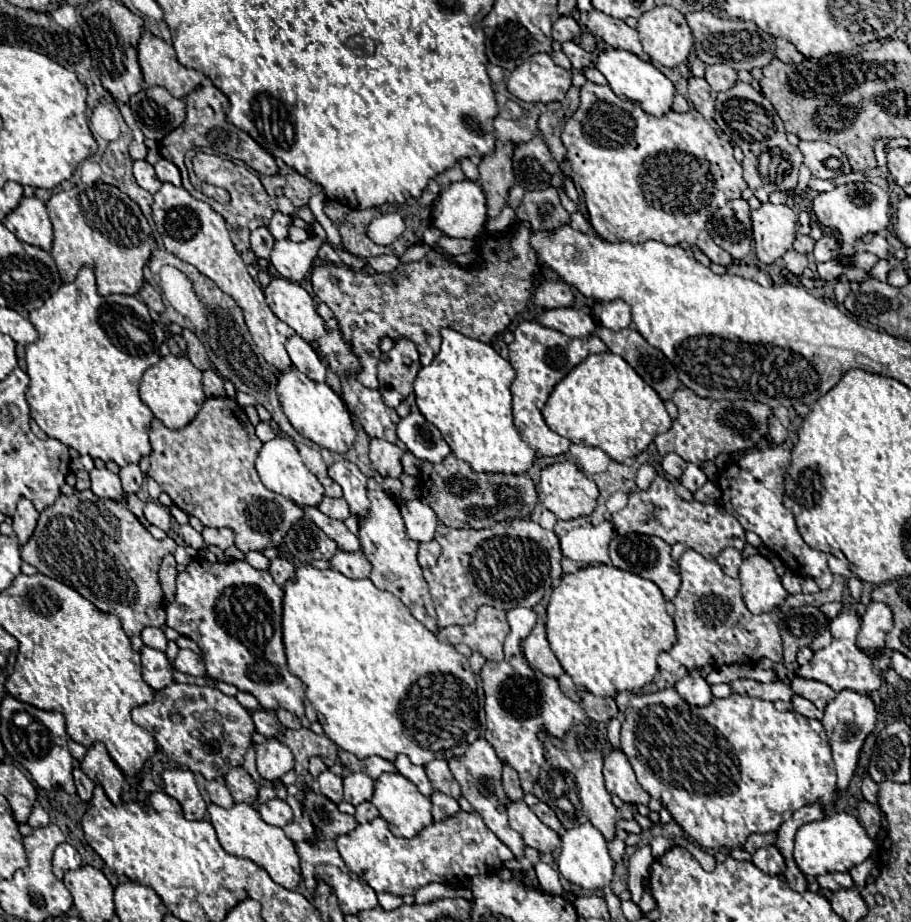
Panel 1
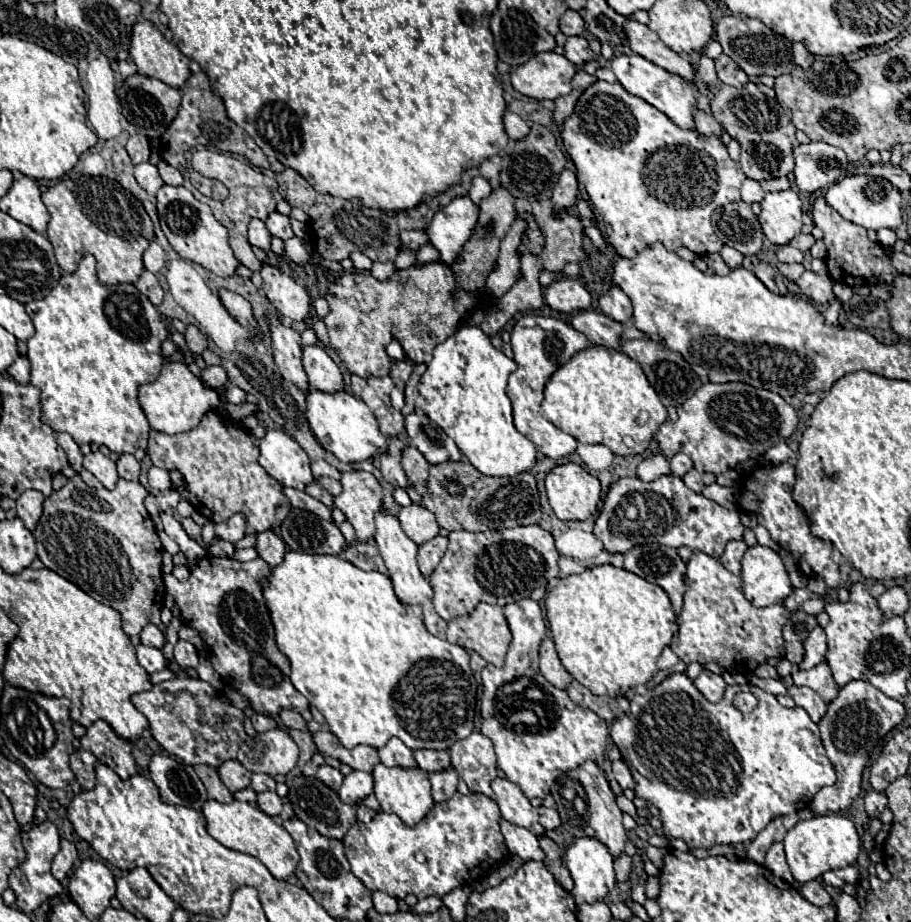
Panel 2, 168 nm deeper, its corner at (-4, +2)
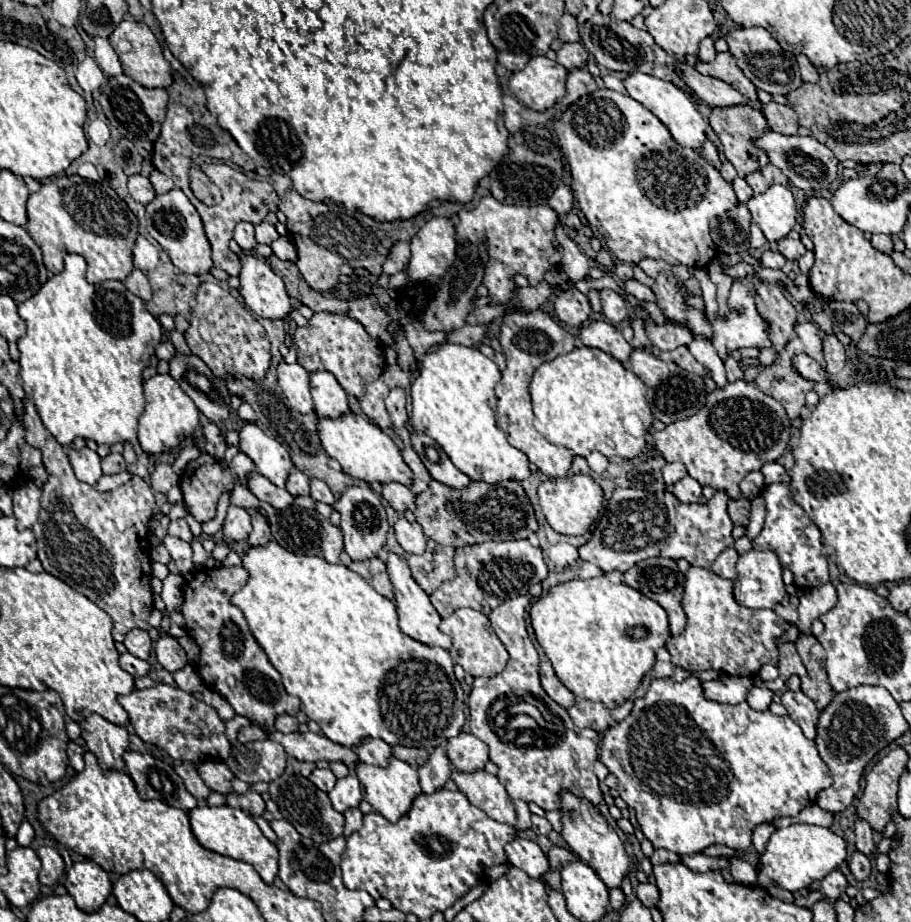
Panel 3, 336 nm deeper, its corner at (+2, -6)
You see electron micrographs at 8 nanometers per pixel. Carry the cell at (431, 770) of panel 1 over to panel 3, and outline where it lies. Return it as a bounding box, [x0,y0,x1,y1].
[392,746,428,768]

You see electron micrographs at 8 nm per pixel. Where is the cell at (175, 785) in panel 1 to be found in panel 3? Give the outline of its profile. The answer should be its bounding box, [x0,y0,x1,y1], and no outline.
[124,750,198,812]

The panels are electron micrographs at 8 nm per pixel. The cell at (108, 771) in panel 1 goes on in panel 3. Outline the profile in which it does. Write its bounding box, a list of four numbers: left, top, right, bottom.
[80,714,128,768]

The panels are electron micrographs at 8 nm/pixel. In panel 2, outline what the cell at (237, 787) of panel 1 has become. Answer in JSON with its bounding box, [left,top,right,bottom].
[218,760,250,792]

